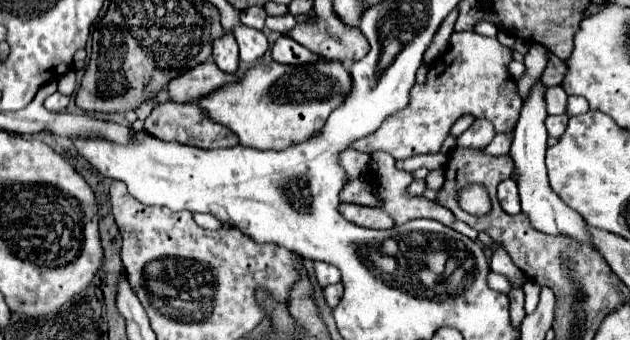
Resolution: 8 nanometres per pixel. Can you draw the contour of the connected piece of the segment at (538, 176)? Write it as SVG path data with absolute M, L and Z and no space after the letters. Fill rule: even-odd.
M536 80L534 86L530 88L528 96L522 102L520 120L516 124L514 140L512 140L512 148L510 148L510 156L518 170L518 192L520 192L520 200L522 200L522 212L526 212L530 216L534 228L538 228L540 232L564 234L564 236L572 236L580 242L590 242L590 236L584 226L584 218L578 212L574 212L570 206L566 206L548 184L546 164L544 164L544 156L546 156L546 148L548 148L548 132L546 132L546 124L544 124L544 120L548 116L546 100L544 100L546 90L548 90L548 86L542 80Z

